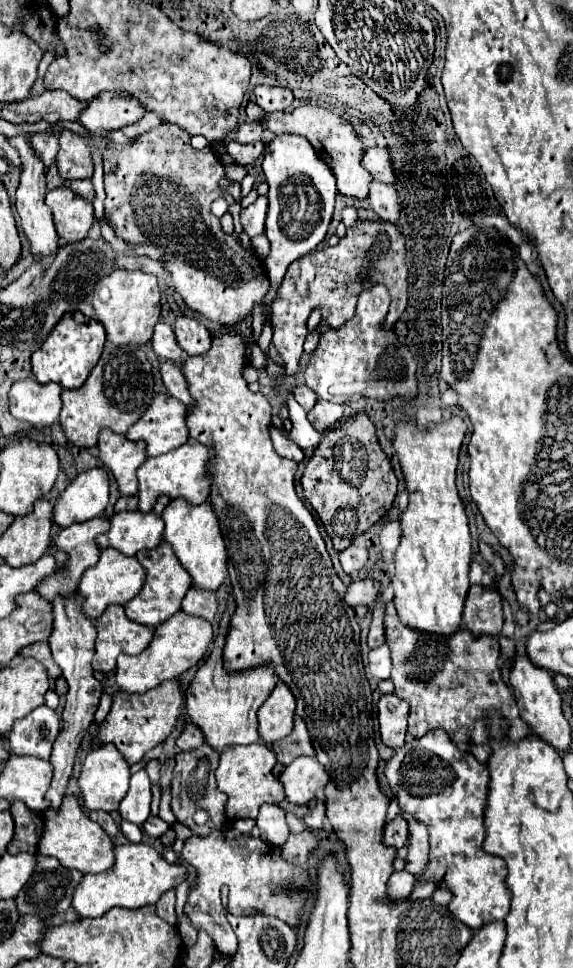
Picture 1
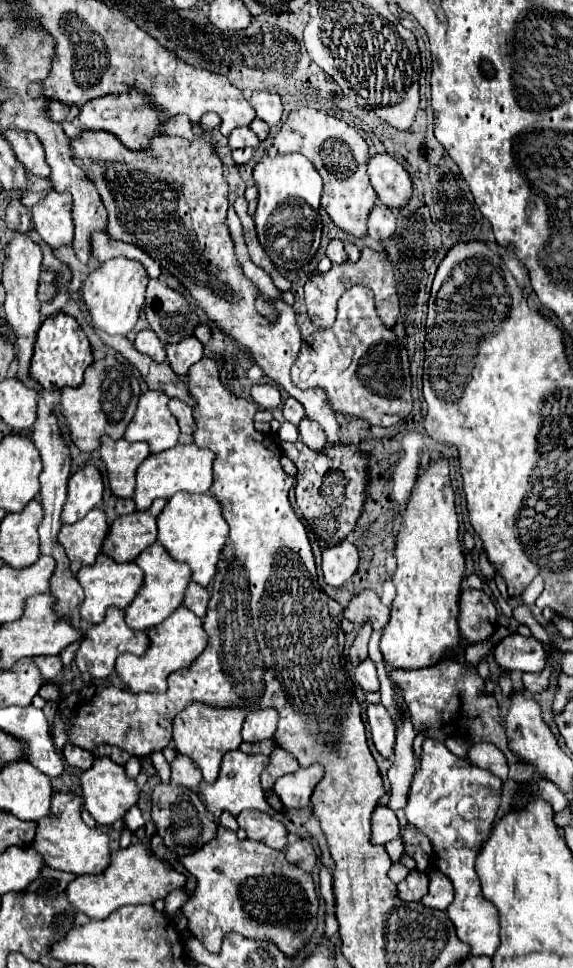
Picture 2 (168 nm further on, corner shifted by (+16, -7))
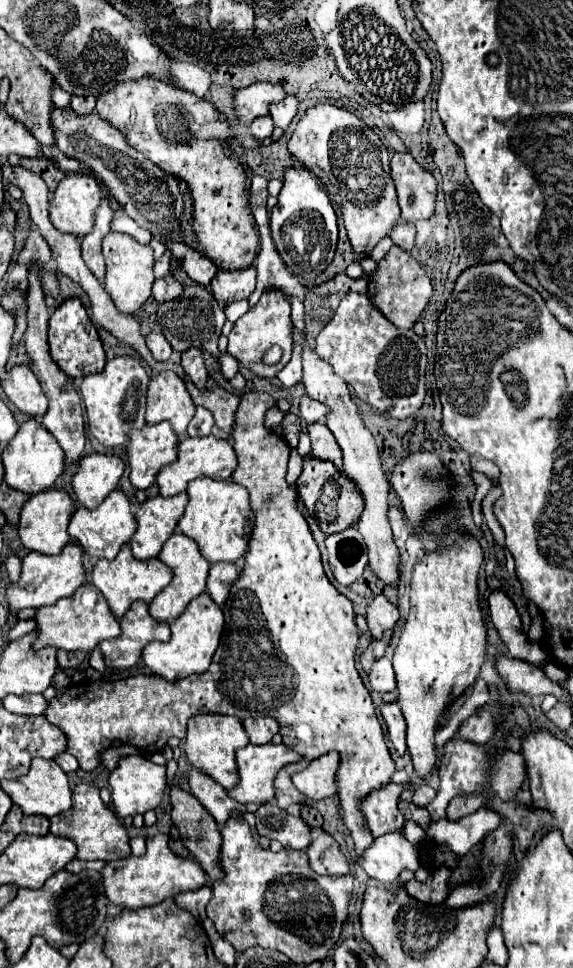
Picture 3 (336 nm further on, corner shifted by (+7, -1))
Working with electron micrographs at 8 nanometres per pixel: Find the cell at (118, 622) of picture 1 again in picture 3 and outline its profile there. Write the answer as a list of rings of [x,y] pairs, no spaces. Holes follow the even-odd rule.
[[[147,602],[133,604],[133,608],[129,608],[129,612],[119,622],[123,630],[121,636],[99,644],[105,664],[111,668],[131,668],[139,662],[143,648],[151,640],[167,642],[171,638],[169,624],[153,620],[149,616]]]

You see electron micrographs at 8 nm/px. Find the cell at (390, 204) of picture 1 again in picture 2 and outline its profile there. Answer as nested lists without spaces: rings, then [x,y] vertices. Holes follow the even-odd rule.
[[[376,202],[374,208],[368,214],[368,234],[374,240],[388,240],[396,230],[396,216],[394,212],[384,206],[382,202]]]

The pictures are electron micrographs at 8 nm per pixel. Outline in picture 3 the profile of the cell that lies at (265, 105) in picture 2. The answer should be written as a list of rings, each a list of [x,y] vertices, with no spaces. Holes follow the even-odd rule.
[[[287,96],[283,102],[273,104],[273,108],[271,108],[269,114],[271,114],[275,126],[281,128],[281,130],[287,130],[287,126],[291,124],[291,120],[297,114],[297,106],[299,106],[299,100],[295,96]]]

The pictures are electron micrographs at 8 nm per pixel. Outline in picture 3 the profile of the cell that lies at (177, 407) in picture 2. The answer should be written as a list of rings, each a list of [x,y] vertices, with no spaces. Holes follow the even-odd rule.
[[[197,408],[193,420],[189,422],[189,428],[187,428],[187,434],[189,436],[207,436],[211,434],[213,430],[213,416],[207,408]]]

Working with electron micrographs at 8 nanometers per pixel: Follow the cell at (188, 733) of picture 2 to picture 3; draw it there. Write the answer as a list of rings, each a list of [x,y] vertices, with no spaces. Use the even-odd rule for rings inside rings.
[[[197,714],[193,720],[189,720],[189,730],[185,738],[185,754],[193,768],[211,776],[215,782],[219,782],[223,788],[229,790],[237,786],[239,782],[235,752],[247,744],[249,744],[249,738],[245,736],[245,730],[241,728],[241,720],[237,720],[235,716]]]

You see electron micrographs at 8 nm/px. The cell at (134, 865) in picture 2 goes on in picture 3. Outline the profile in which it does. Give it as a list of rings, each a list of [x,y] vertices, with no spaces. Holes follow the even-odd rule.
[[[155,834],[147,838],[147,854],[137,858],[137,856],[127,856],[115,862],[109,862],[103,872],[105,876],[105,894],[113,904],[125,906],[129,910],[143,908],[143,906],[155,906],[163,902],[165,898],[171,898],[179,892],[187,890],[199,890],[205,886],[205,870],[199,866],[197,860],[193,858],[181,858],[175,856],[169,848],[169,834]]]

